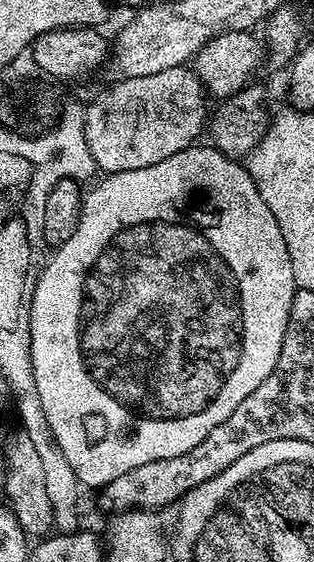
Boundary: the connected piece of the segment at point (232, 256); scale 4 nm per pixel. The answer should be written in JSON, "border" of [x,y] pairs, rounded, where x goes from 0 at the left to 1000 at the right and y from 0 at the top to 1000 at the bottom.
{"border":[[[611,260],[525,281],[525,288],[500,288],[449,302],[331,311],[328,322],[290,343],[283,340],[274,343],[264,370],[252,377],[252,399],[232,409],[232,416],[178,440],[188,443],[178,445],[175,457],[153,470],[146,464],[134,472],[111,502],[111,521],[99,539],[99,628],[105,630],[105,665],[118,673],[118,701],[131,701],[131,722],[143,728],[143,744],[156,744],[156,765],[182,794],[201,802],[207,815],[220,815],[220,829],[232,829],[255,863],[277,867],[280,861],[293,872],[312,872],[328,863],[360,858],[360,851],[385,851],[385,843],[398,843],[408,836],[436,836],[436,829],[462,829],[462,822],[500,822],[500,815],[564,815],[564,808],[589,808],[615,801],[615,794],[627,794],[627,786],[640,786],[640,779],[653,779],[653,772],[666,772],[678,758],[704,758],[704,751],[717,751],[717,744],[729,744],[729,737],[742,737],[742,730],[755,730],[755,722],[768,722],[768,715],[780,715],[780,708],[793,708],[793,701],[806,701],[806,694],[818,694],[818,687],[831,687],[844,673],[857,673],[895,630],[908,580],[920,573],[933,530],[946,518],[933,495],[933,473],[920,466],[920,445],[908,440],[908,423],[895,423],[895,402],[882,402],[882,388],[869,388],[857,367],[844,367],[806,317],[764,286],[707,278],[682,260],[634,262]]]}

